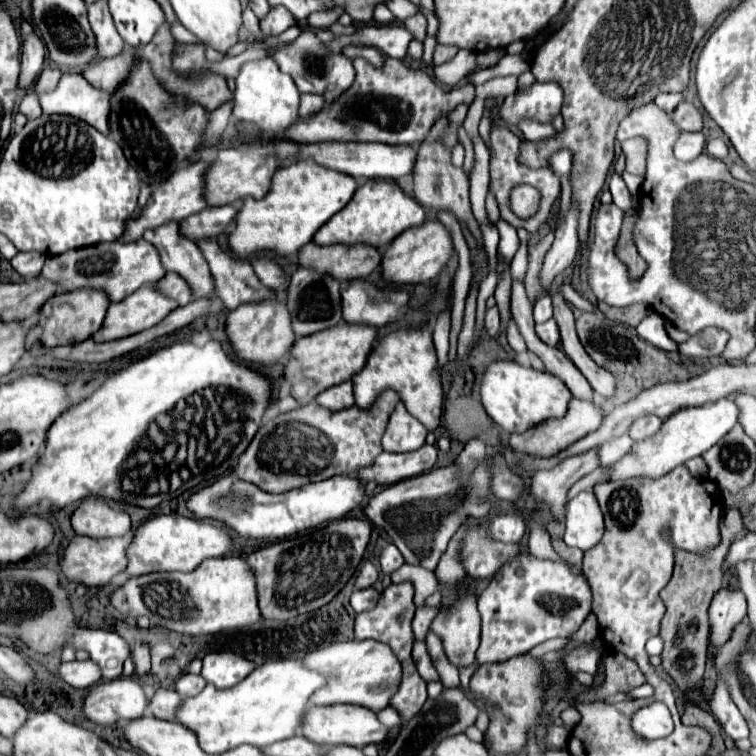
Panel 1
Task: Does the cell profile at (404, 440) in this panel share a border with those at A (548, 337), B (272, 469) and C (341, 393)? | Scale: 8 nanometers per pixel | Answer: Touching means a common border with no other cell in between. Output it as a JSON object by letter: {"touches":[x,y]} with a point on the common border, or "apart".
{"A":"apart","B":{"touches":[386,426]},"C":"apart"}

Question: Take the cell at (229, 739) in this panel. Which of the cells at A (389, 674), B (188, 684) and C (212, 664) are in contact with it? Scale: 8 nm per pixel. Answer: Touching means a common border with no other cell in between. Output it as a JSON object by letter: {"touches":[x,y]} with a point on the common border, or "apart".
{"A":{"touches":[318,673]},"B":{"touches":[196,694]},"C":{"touches":[233,685]}}

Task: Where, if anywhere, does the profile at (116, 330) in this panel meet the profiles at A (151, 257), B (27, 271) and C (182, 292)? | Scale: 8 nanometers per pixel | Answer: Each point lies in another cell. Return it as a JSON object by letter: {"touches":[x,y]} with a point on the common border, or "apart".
{"A":{"touches":[132,292]},"B":"apart","C":{"touches":[165,295]}}

